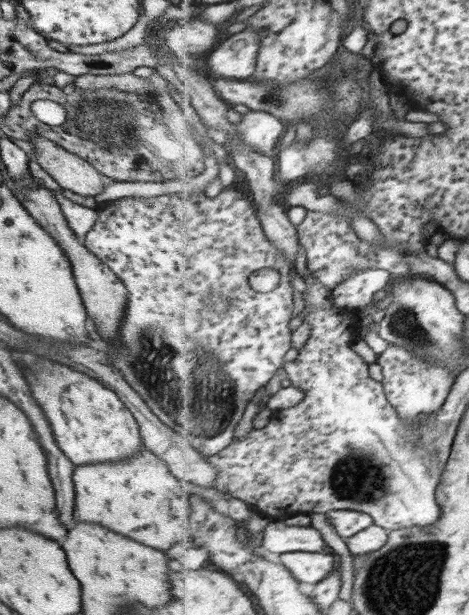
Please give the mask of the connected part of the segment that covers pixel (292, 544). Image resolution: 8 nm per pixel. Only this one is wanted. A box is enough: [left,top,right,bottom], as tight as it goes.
[262,519,328,556]

